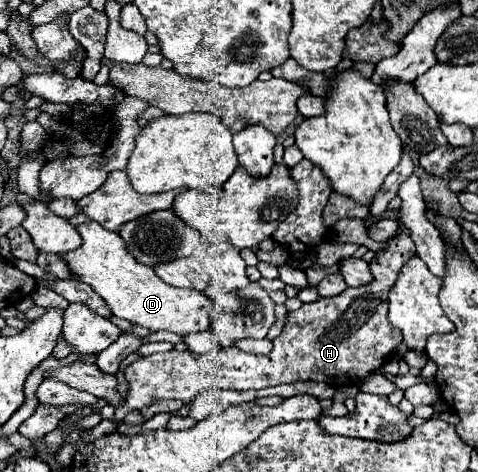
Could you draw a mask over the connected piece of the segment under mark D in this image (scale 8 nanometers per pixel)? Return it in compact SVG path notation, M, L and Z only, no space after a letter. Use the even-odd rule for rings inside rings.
M89 221L75 227L81 235L81 247L61 253L59 257L67 263L67 269L83 283L87 283L113 311L113 315L127 319L131 323L143 325L151 331L173 331L181 337L197 331L205 331L211 325L209 311L213 303L205 293L195 289L177 289L167 285L161 277L153 273L151 267L145 267L135 261L131 253L127 253L123 239L103 229L99 223Z

